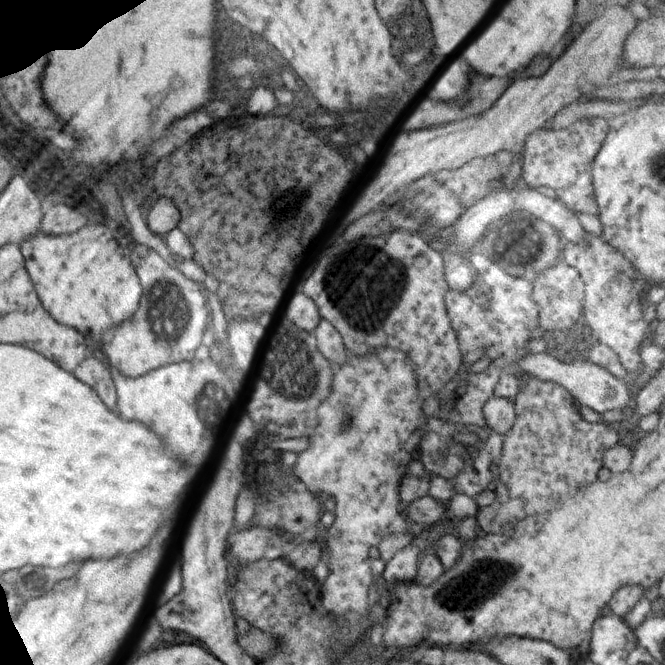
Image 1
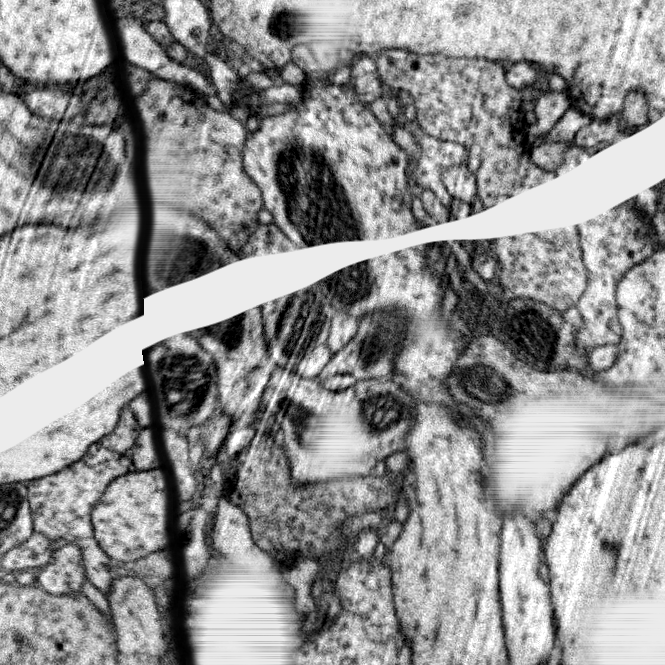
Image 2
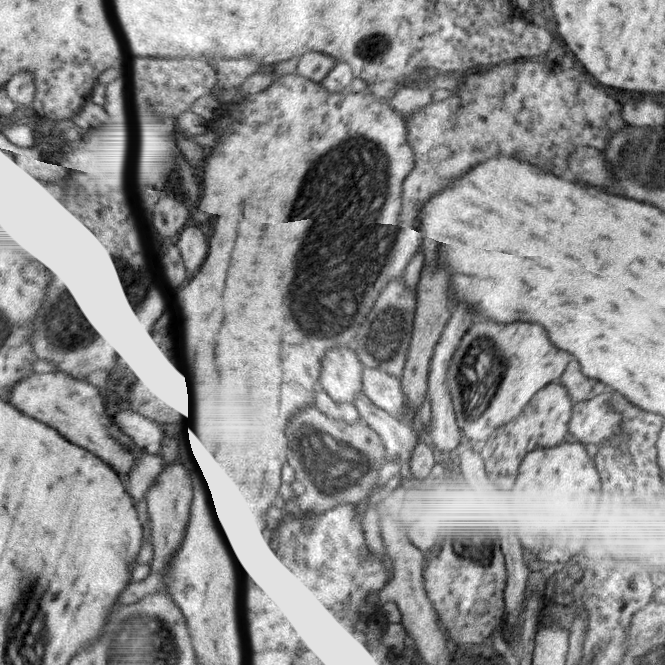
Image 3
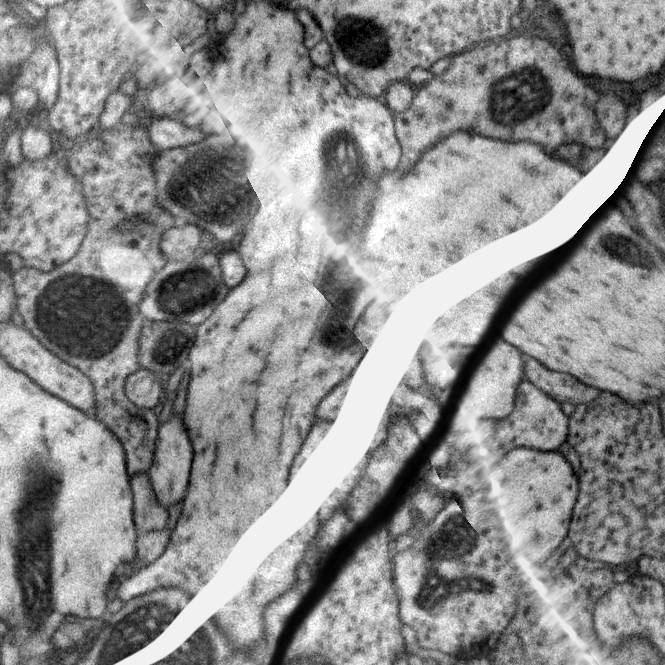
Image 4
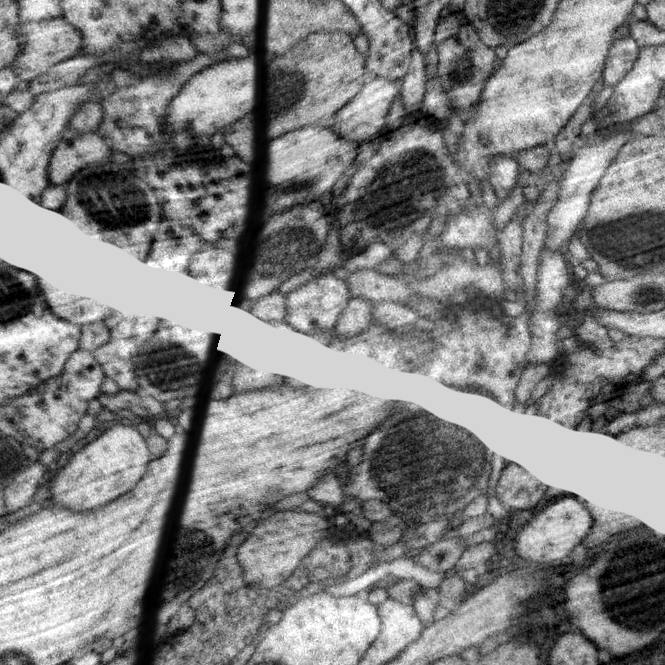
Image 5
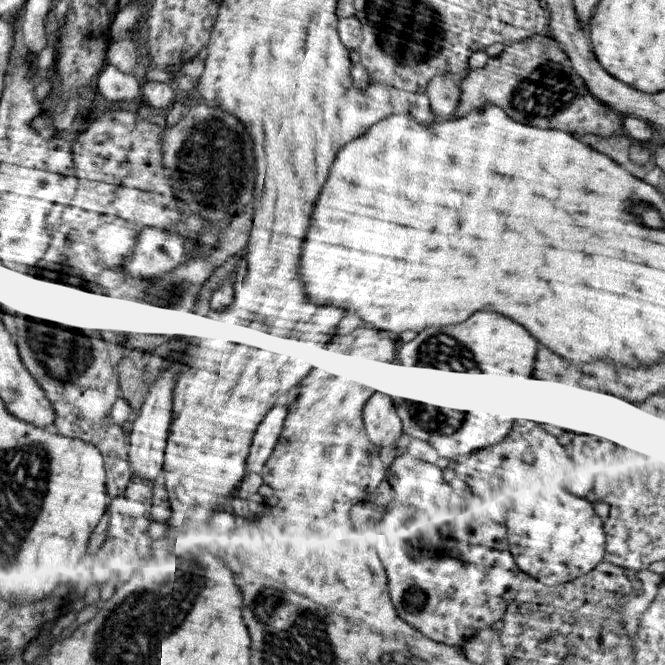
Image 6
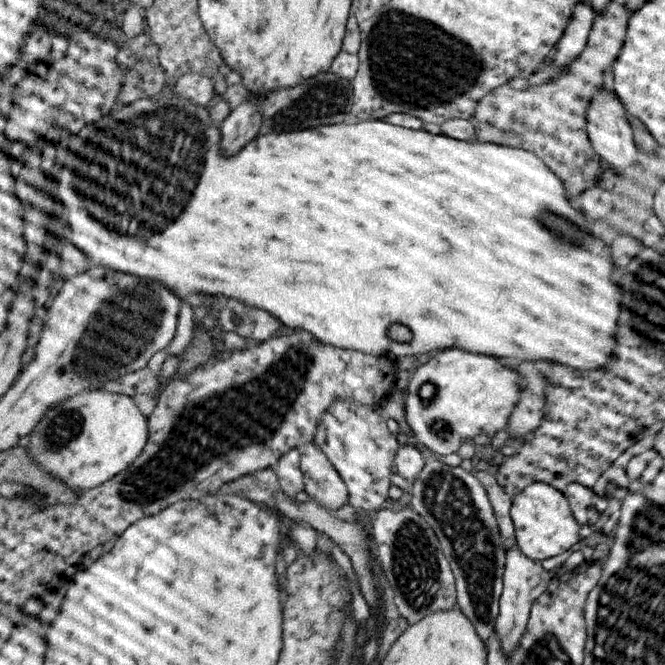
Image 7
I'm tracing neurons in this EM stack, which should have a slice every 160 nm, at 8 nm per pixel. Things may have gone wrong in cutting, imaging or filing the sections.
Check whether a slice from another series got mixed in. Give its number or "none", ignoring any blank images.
5

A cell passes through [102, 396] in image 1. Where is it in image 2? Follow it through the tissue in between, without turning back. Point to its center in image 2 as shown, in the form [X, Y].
[118, 441]

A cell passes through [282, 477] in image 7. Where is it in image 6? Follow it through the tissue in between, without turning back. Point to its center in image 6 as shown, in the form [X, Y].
[268, 437]

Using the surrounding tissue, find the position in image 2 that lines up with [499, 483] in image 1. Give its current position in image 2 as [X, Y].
[405, 105]

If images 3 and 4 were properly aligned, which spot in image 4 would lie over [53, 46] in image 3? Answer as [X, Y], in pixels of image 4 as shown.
[67, 72]

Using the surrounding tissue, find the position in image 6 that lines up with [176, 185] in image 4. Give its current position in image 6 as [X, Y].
[155, 173]

